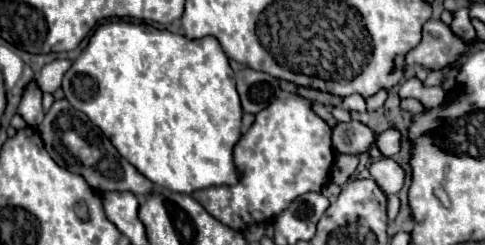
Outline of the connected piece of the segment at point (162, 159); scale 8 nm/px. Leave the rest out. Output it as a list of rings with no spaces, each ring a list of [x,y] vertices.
[[[106,22],[92,34],[82,56],[64,74],[64,96],[108,136],[120,156],[158,188],[194,194],[210,186],[234,186],[240,180],[232,150],[242,136],[242,106],[234,72],[218,40],[212,36],[188,40],[148,24]]]

